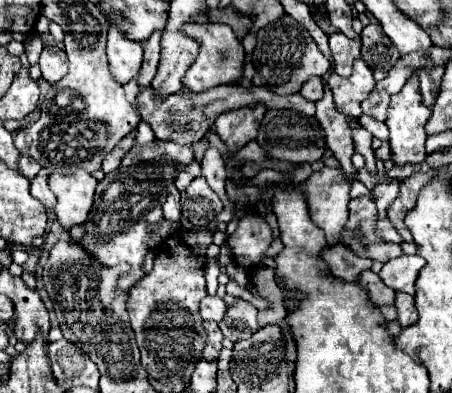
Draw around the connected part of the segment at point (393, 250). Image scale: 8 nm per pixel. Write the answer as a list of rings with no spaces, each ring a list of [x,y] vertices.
[[[362,196],[350,200],[350,218],[340,236],[340,242],[350,246],[358,256],[388,262],[396,256],[402,256],[402,248],[392,242],[384,242],[376,230],[378,210],[372,198]]]

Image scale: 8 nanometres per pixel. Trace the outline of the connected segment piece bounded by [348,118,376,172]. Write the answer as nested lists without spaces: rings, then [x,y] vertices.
[[[348,118],[348,124],[352,128],[352,138],[354,138],[356,152],[360,152],[364,156],[366,168],[370,172],[376,172],[376,156],[374,156],[374,148],[372,148],[372,136],[354,118]]]

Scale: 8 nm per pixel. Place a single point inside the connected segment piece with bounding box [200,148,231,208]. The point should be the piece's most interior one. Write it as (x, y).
(213, 166)

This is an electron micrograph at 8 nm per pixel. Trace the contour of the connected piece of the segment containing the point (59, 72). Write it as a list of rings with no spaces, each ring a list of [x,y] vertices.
[[[56,44],[46,46],[40,54],[40,68],[42,68],[42,78],[46,82],[56,84],[58,80],[62,80],[68,72],[68,60],[64,50]]]

